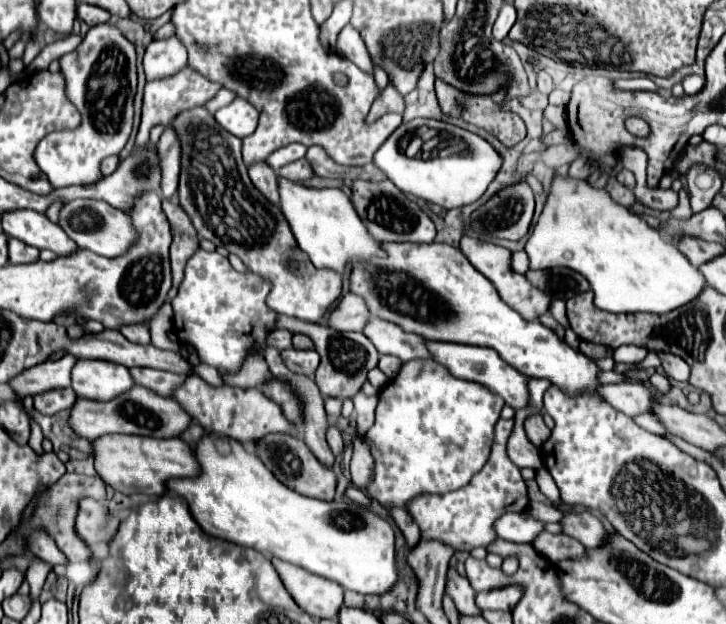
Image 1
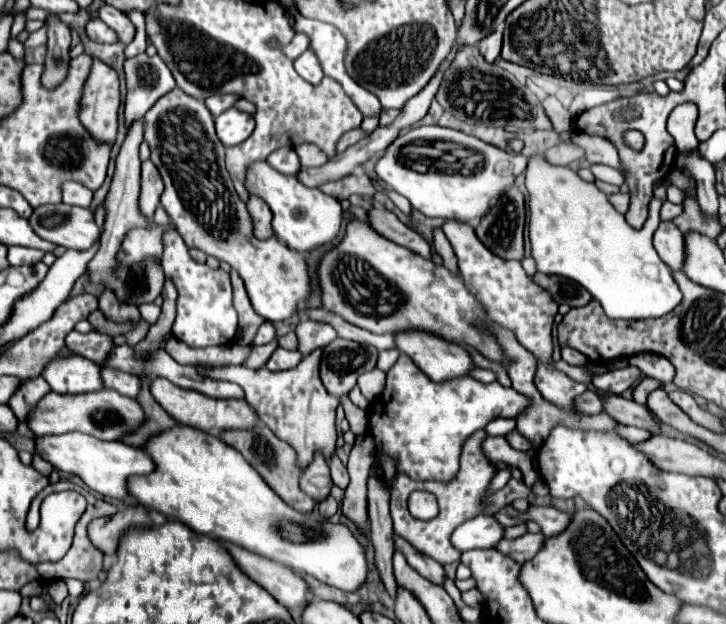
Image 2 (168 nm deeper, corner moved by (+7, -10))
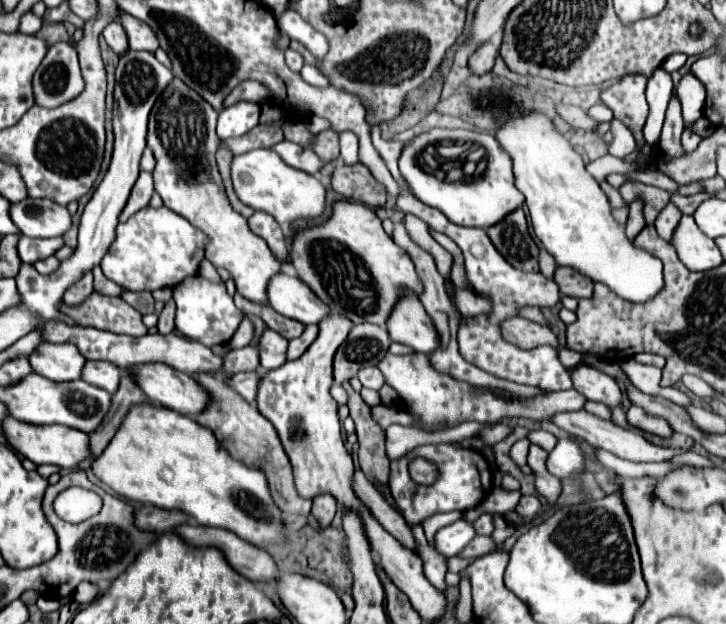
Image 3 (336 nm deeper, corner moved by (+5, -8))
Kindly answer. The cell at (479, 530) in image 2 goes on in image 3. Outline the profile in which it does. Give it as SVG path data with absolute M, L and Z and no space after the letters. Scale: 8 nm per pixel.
M456 520L444 528L440 528L434 536L434 548L446 558L456 556L472 538L476 536L472 524L464 520Z

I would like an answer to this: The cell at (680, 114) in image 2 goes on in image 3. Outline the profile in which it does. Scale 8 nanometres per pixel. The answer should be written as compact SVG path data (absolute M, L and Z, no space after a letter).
M684 74L678 88L676 88L676 96L680 98L682 104L682 116L686 124L696 122L702 114L704 114L704 100L706 100L706 90L704 84L692 74Z

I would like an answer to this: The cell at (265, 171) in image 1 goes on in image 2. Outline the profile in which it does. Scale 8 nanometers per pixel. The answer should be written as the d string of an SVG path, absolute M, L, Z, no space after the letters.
M250 194L250 198L248 198L248 212L250 212L252 220L254 220L254 234L258 238L266 238L266 236L274 234L272 226L270 226L272 212L270 212L266 202L262 202L258 196Z

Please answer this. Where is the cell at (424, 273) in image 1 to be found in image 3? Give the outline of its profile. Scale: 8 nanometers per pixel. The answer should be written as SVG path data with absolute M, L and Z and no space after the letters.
M338 200L332 204L332 214L326 222L318 226L300 228L298 232L294 232L290 240L290 260L298 272L298 278L304 280L310 286L310 290L324 304L330 306L332 312L346 316L354 324L370 322L370 324L384 326L388 320L388 314L392 312L394 302L400 296L400 286L408 286L416 294L420 294L422 290L408 254L384 232L382 220L376 216L376 212L360 202Z

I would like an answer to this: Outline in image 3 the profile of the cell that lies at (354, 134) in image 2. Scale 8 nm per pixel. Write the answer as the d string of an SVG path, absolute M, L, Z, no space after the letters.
M322 132L314 138L314 146L312 150L324 160L324 162L332 162L340 156L340 144L338 144L338 134L336 132Z

